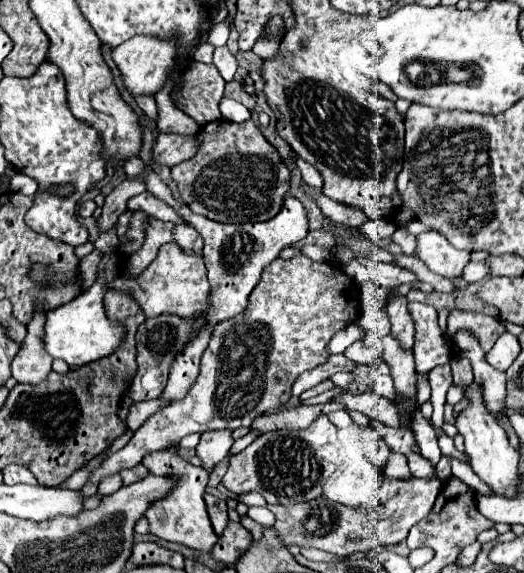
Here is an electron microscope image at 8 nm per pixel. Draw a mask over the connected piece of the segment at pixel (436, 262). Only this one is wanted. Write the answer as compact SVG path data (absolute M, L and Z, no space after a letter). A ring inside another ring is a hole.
M428 230L416 236L414 252L432 272L444 278L458 278L470 260L468 250L458 250L436 230Z

